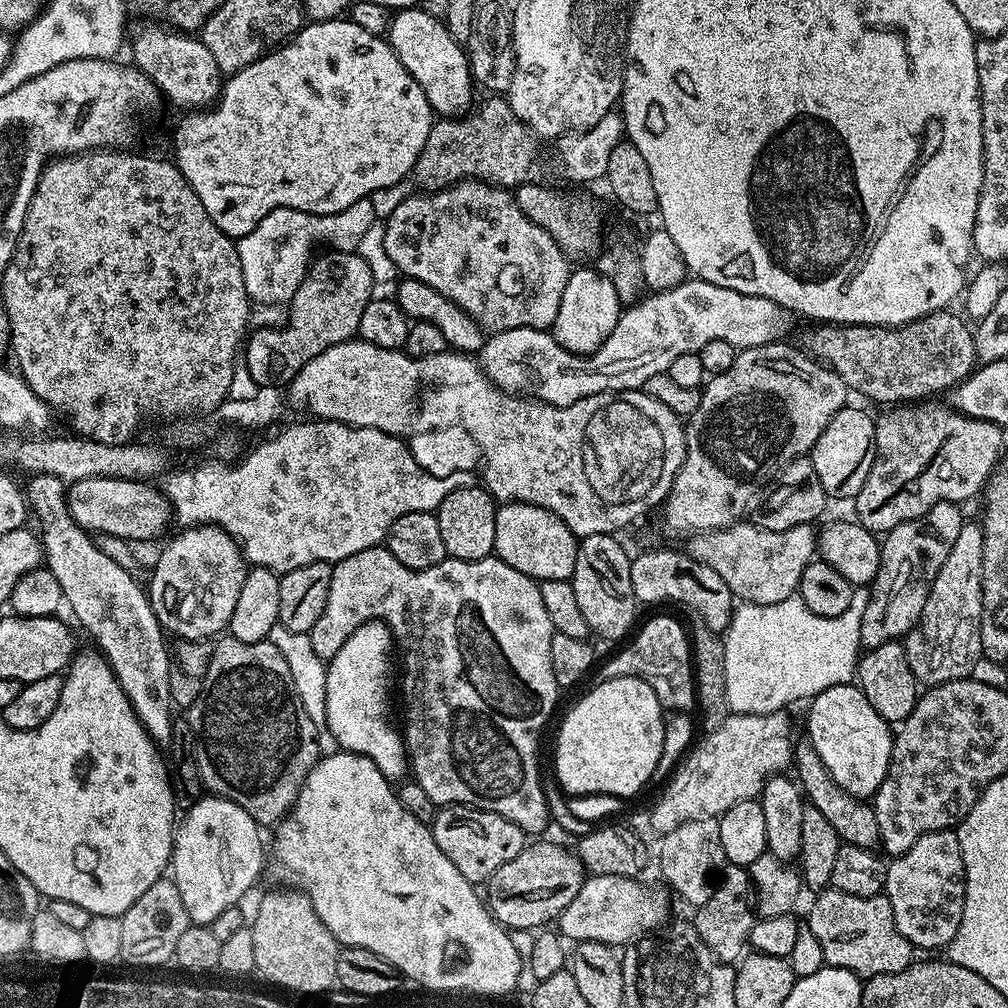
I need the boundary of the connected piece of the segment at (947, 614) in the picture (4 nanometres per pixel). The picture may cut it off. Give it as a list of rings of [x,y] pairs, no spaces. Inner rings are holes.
[[[966,522],[958,530],[958,538],[950,546],[946,554],[946,562],[942,562],[942,570],[938,570],[938,578],[930,586],[930,594],[926,598],[926,606],[922,606],[922,614],[918,622],[911,628],[902,643],[906,650],[906,662],[910,662],[910,670],[914,678],[924,686],[945,684],[951,680],[963,680],[971,677],[974,662],[982,656],[982,530],[980,524]]]

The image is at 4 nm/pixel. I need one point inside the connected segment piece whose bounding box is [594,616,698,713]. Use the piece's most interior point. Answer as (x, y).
(661, 653)

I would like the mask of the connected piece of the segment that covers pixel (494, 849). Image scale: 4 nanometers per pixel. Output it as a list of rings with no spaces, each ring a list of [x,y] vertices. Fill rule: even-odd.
[[[449,804],[441,807],[432,817],[430,827],[434,834],[434,842],[438,842],[438,850],[442,850],[442,854],[446,854],[446,858],[450,858],[454,866],[458,866],[462,878],[474,885],[488,881],[498,869],[506,866],[506,862],[510,862],[510,858],[518,858],[518,854],[526,846],[526,833],[517,824],[502,818],[502,814],[471,808],[469,804]]]

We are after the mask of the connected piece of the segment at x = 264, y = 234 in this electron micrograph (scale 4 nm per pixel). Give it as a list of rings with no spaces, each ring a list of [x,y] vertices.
[[[368,197],[332,215],[314,215],[292,207],[275,208],[258,226],[237,241],[243,282],[249,299],[256,304],[289,303],[304,280],[312,260],[312,248],[318,244],[339,252],[357,251],[367,230],[376,221],[375,201]]]

